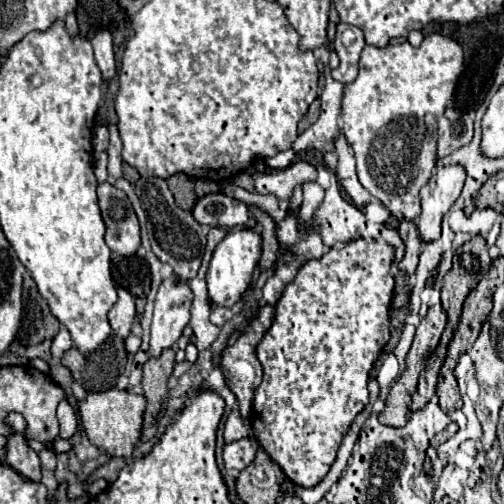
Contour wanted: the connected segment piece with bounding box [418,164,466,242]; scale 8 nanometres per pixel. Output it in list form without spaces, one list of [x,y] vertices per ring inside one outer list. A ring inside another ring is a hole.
[[[442,166],[420,190],[422,214],[418,220],[420,238],[430,242],[440,238],[440,222],[448,208],[458,200],[466,180],[466,170],[462,166]]]

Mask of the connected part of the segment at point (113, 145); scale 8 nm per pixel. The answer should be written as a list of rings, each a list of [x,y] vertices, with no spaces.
[[[108,126],[110,128],[110,148],[108,148],[108,174],[112,178],[122,176],[122,140],[118,134],[118,126]]]

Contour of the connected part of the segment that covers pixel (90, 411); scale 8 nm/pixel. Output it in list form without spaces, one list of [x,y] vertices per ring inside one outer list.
[[[118,388],[88,392],[84,400],[78,400],[78,414],[88,440],[100,450],[104,450],[106,454],[124,456],[124,458],[132,456],[134,444],[140,440],[144,408],[146,408],[144,396],[138,396],[130,390],[118,390]]]

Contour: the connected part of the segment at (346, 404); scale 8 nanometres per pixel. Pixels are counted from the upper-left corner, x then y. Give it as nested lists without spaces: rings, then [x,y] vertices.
[[[364,238],[352,240],[340,250],[332,248],[316,264],[314,260],[306,262],[284,288],[276,304],[274,322],[256,348],[264,378],[254,392],[254,410],[250,414],[254,438],[296,486],[312,488],[328,474],[344,434],[368,404],[366,384],[370,370],[390,338],[390,302],[394,292],[394,278],[390,274],[392,262],[394,248],[390,244]]]

